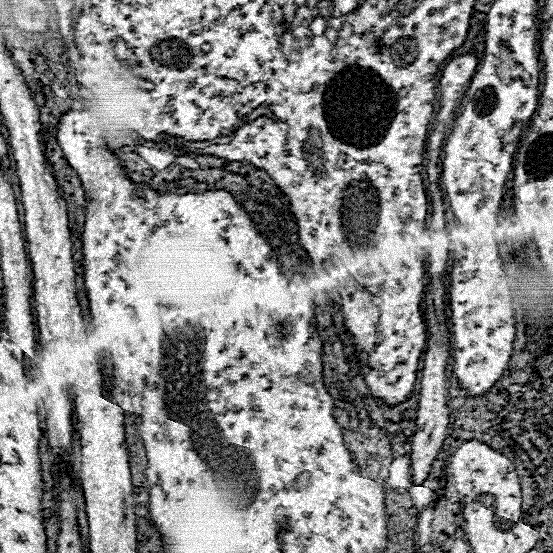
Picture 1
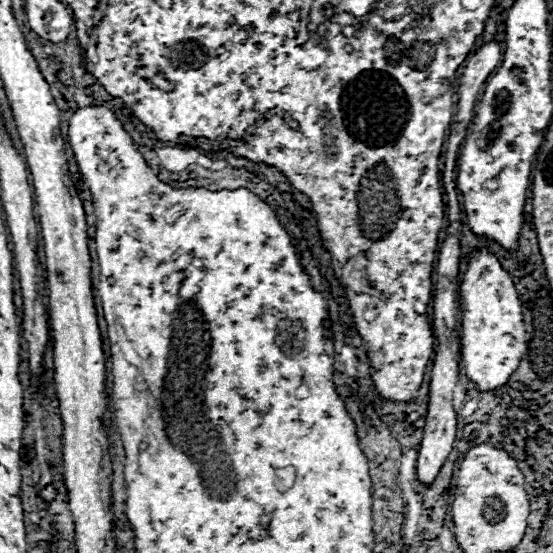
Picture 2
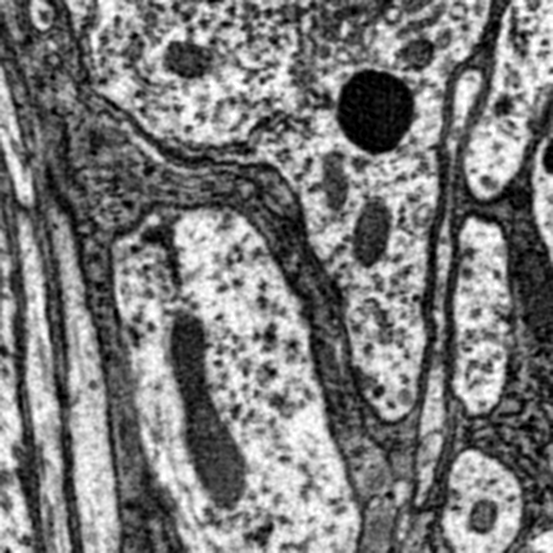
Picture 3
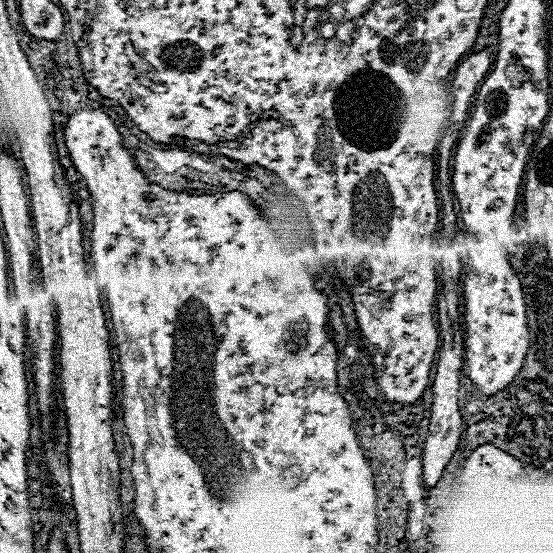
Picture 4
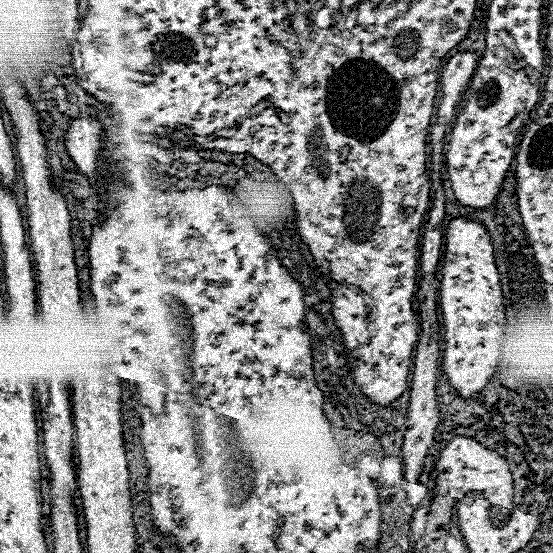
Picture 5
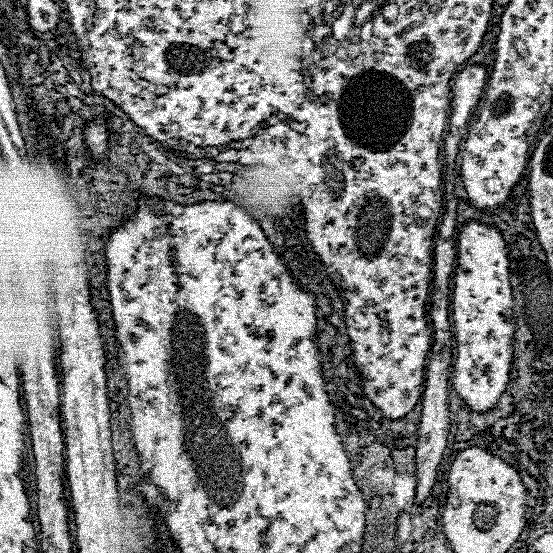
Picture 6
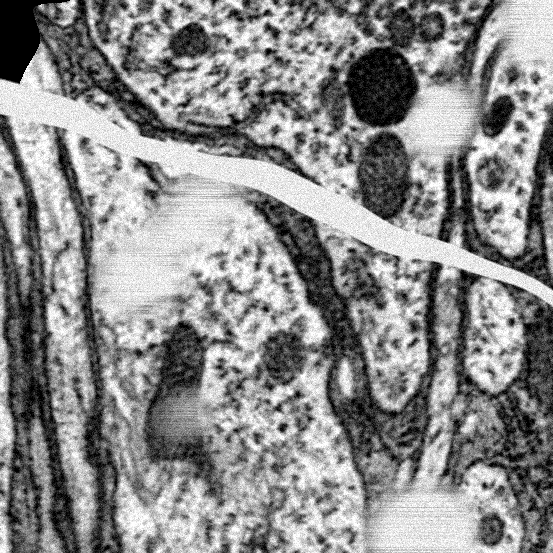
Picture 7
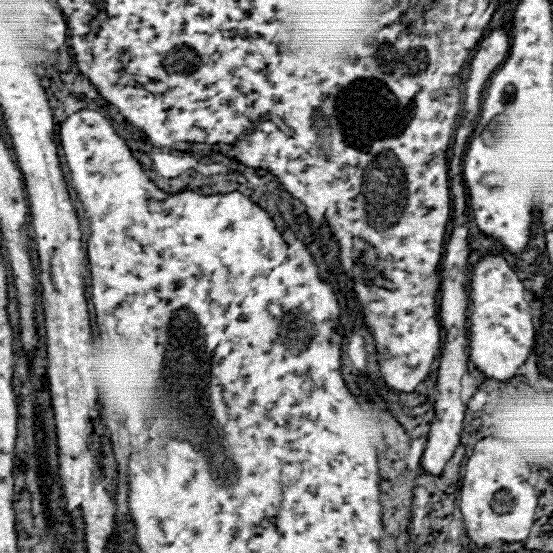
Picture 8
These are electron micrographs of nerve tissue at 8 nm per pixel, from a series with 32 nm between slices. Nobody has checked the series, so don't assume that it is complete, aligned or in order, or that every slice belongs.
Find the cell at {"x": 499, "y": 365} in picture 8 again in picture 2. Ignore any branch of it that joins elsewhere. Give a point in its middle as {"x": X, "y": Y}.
{"x": 494, "y": 329}

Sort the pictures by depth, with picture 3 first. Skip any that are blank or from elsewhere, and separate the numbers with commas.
3, 6, 5, 1, 4, 2, 8, 7

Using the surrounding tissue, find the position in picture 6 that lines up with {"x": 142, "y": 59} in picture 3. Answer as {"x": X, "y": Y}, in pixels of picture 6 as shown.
{"x": 142, "y": 59}

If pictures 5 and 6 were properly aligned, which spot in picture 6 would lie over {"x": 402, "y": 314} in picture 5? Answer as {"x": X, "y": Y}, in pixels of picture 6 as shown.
{"x": 415, "y": 324}

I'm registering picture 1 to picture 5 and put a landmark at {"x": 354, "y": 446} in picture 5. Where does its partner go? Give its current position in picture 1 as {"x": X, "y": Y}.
{"x": 361, "y": 450}

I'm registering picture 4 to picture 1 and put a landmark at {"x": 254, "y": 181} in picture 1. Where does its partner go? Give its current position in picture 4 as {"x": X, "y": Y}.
{"x": 265, "y": 185}

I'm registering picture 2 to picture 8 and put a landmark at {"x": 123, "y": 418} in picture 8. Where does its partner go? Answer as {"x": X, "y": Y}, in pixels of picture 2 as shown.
{"x": 129, "y": 412}

